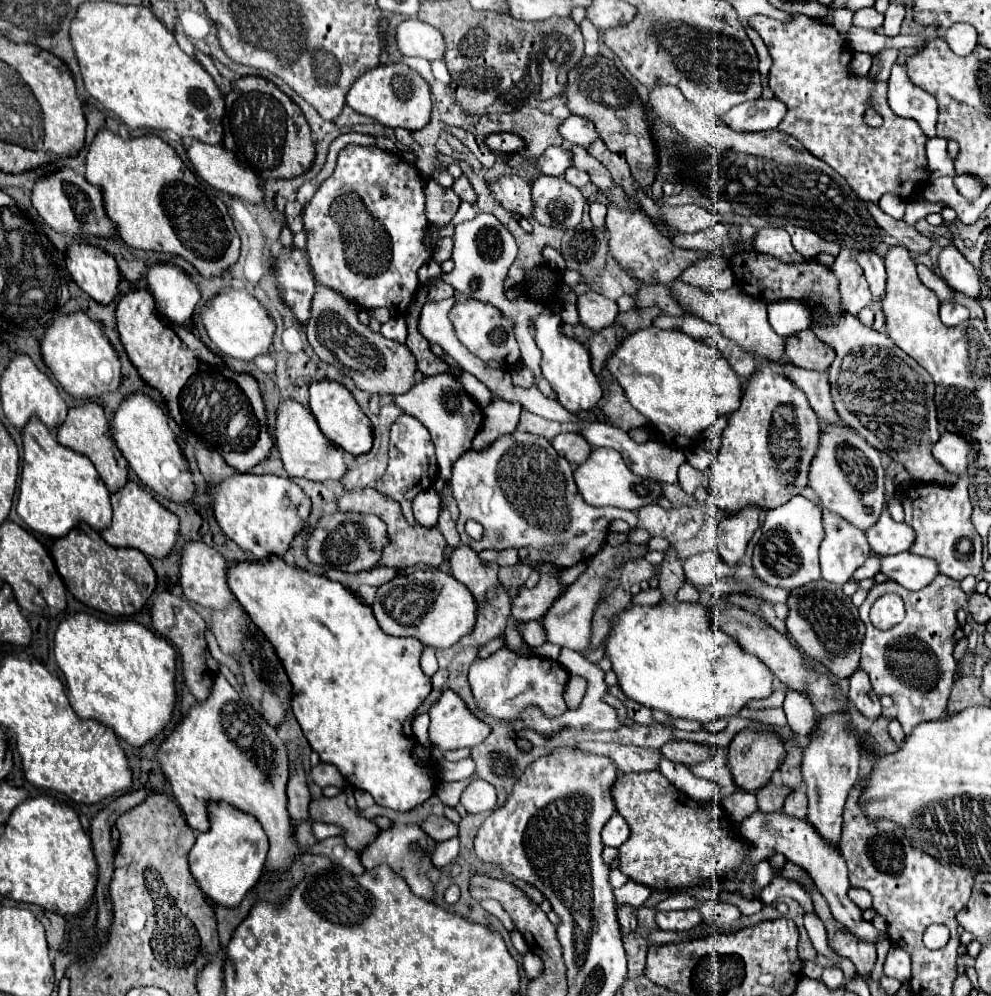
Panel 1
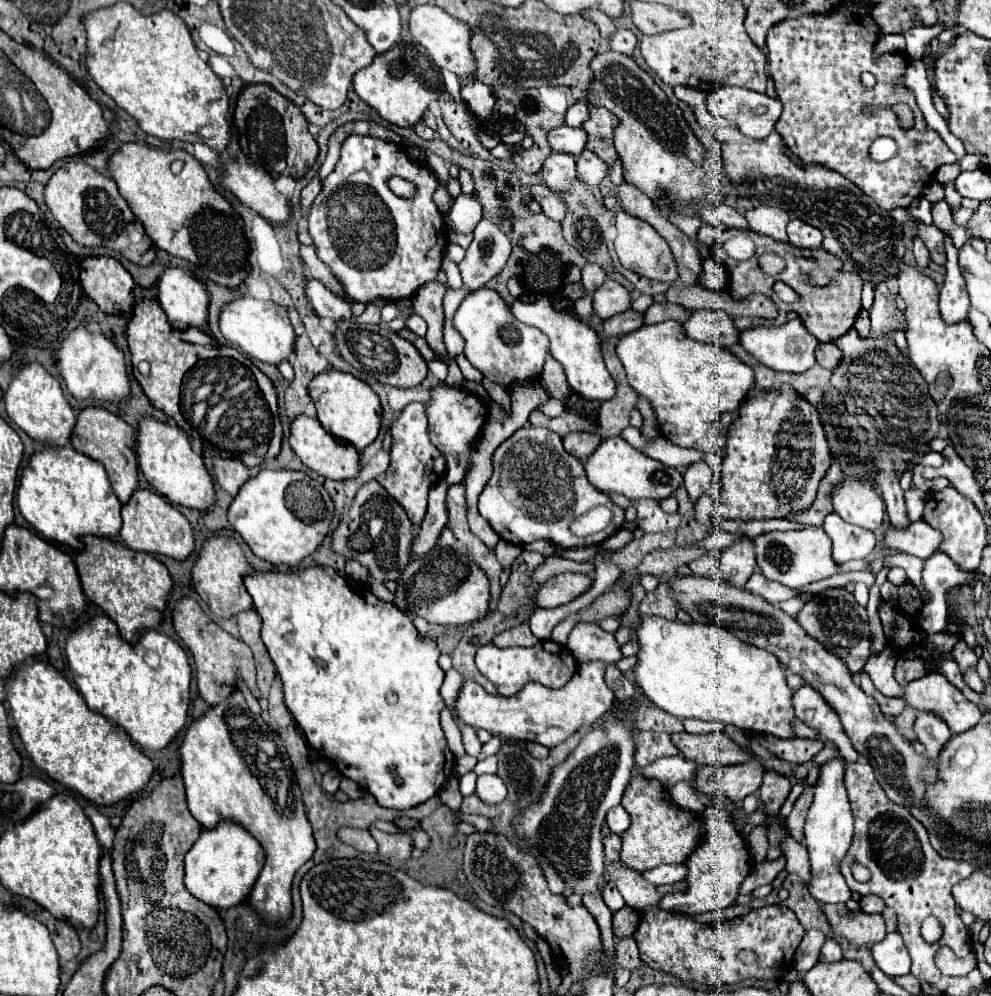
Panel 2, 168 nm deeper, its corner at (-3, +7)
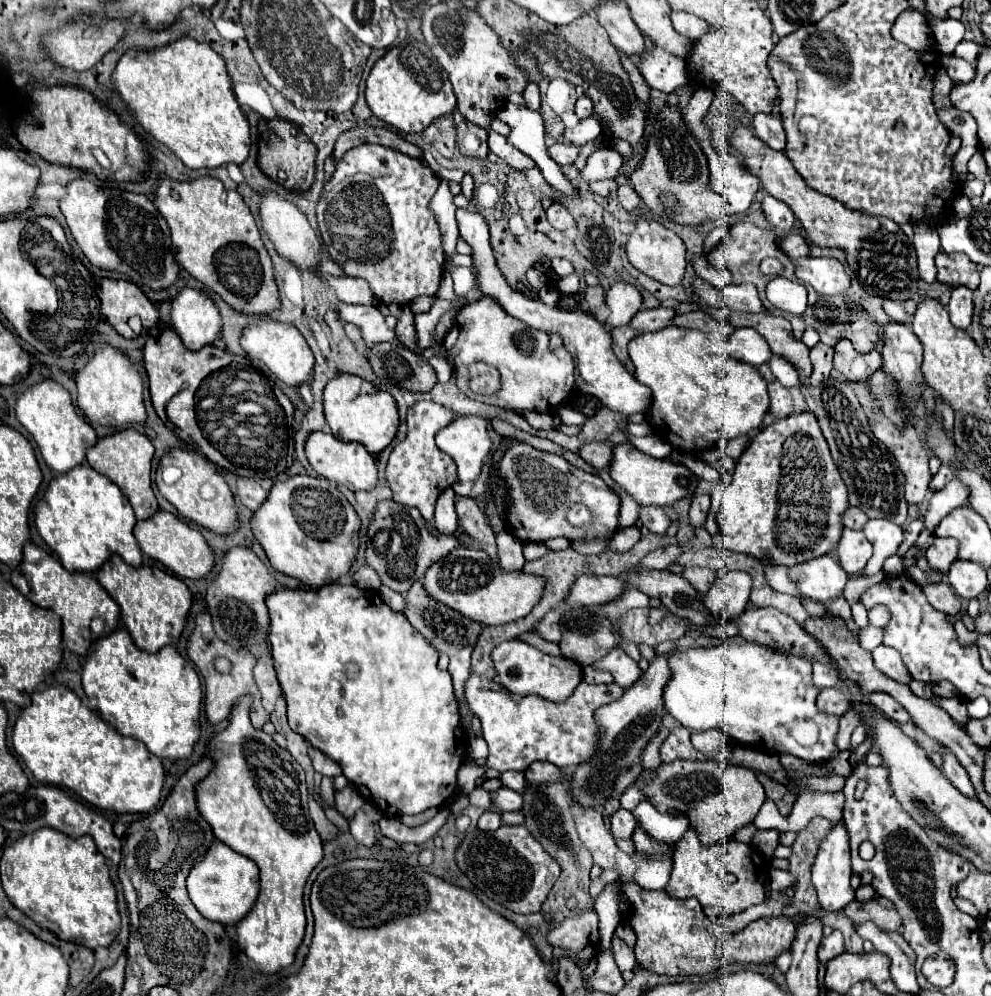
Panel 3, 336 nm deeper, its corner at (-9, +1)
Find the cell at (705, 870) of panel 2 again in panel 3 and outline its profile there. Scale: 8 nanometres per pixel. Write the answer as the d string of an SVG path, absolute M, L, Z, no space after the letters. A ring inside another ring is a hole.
M689 828L679 842L675 842L673 854L673 872L667 884L667 894L677 900L697 898L703 912L711 920L727 918L737 912L743 912L755 904L765 900L765 876L767 876L767 860L765 856L749 844L741 844L733 838L721 840L717 844L703 844L699 840L699 832ZM725 872L735 876L735 882L725 882Z

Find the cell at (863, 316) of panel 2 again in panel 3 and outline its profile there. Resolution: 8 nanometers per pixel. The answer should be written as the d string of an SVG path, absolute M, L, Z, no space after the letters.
M839 340L839 344L835 344L833 366L847 380L867 380L877 368L883 366L883 360L877 350L871 350L869 354L861 354L853 348L849 340Z

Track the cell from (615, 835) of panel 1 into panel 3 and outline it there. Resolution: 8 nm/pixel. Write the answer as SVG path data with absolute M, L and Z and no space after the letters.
M619 808L613 816L611 816L611 832L617 838L631 838L633 830L637 828L637 820L631 812Z

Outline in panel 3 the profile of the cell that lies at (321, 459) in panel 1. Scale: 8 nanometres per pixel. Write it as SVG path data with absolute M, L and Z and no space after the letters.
M311 432L307 442L305 442L305 454L307 454L307 460L311 464L311 468L331 480L331 482L337 482L337 484L343 484L347 486L349 490L357 492L357 490L371 490L375 484L377 484L377 466L375 466L375 456L371 456L361 444L355 444L355 442L343 442L343 440L337 440L333 434L329 432Z

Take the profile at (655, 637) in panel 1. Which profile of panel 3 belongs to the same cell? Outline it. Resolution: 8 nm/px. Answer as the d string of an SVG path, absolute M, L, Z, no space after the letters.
M723 642L717 646L691 646L681 648L669 656L671 678L663 690L665 710L689 730L709 730L719 728L729 738L771 752L793 754L807 762L823 762L837 752L835 734L839 720L831 720L831 716L823 716L815 708L815 698L819 688L811 682L811 662L799 660L797 656L787 656L783 652L775 652L771 648L743 642Z

